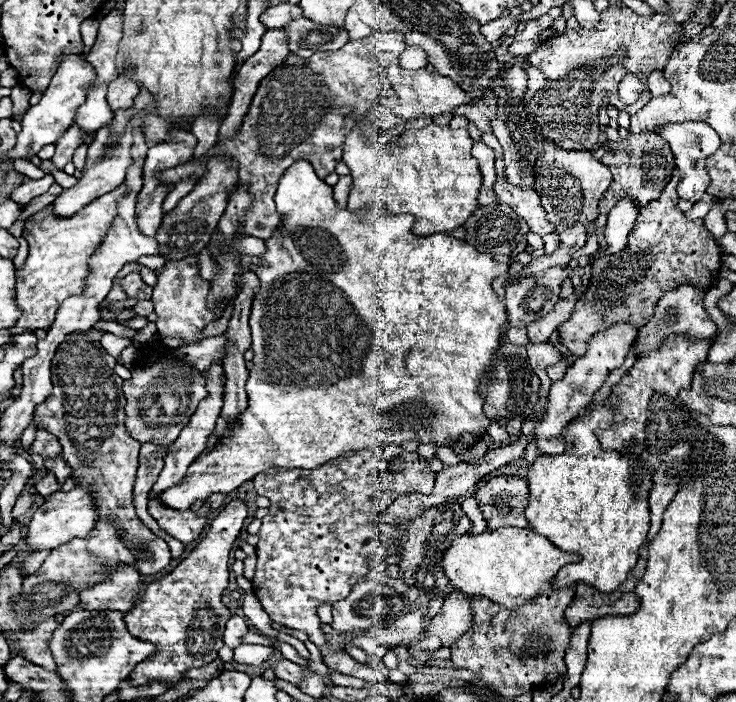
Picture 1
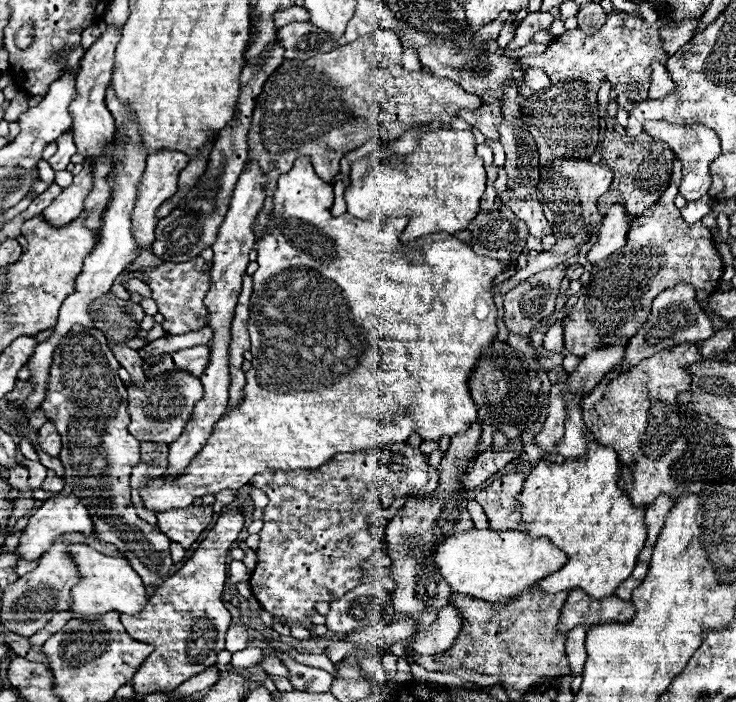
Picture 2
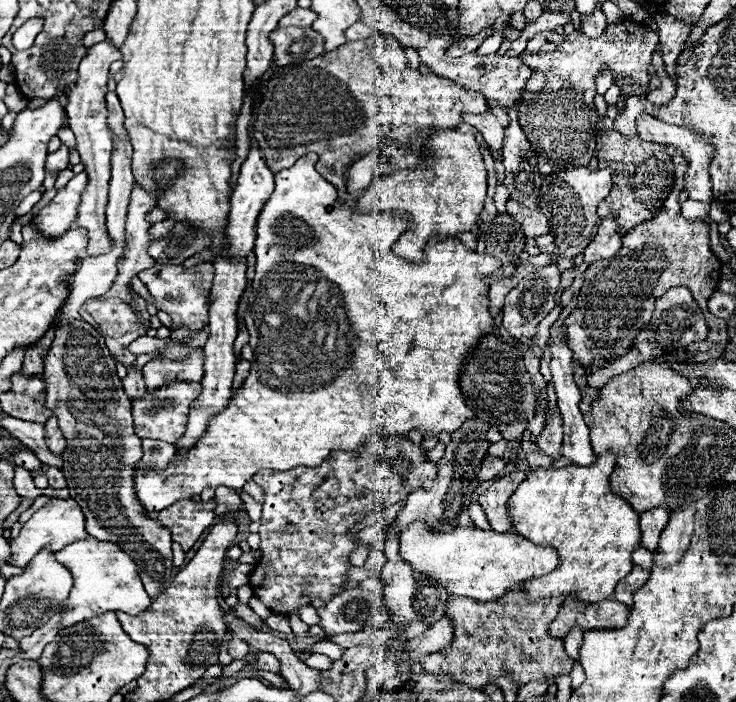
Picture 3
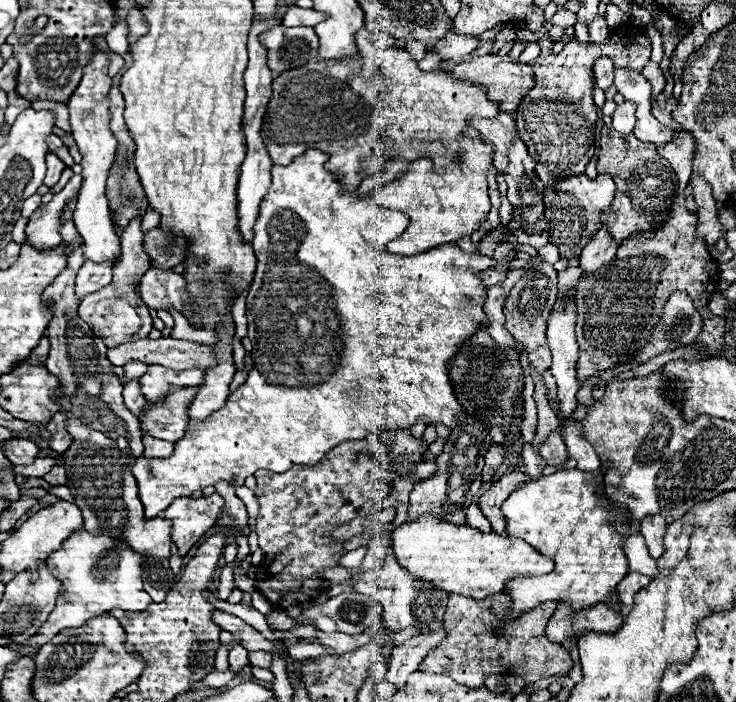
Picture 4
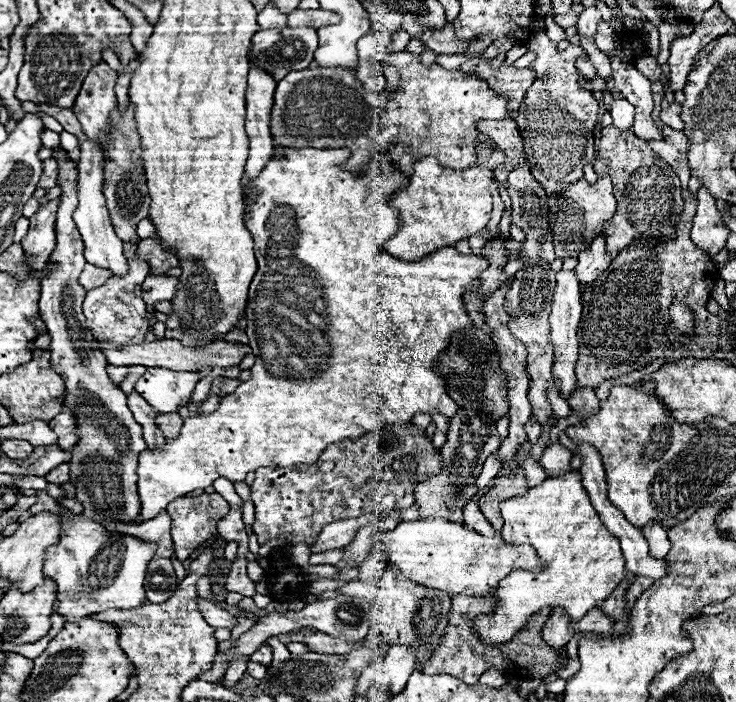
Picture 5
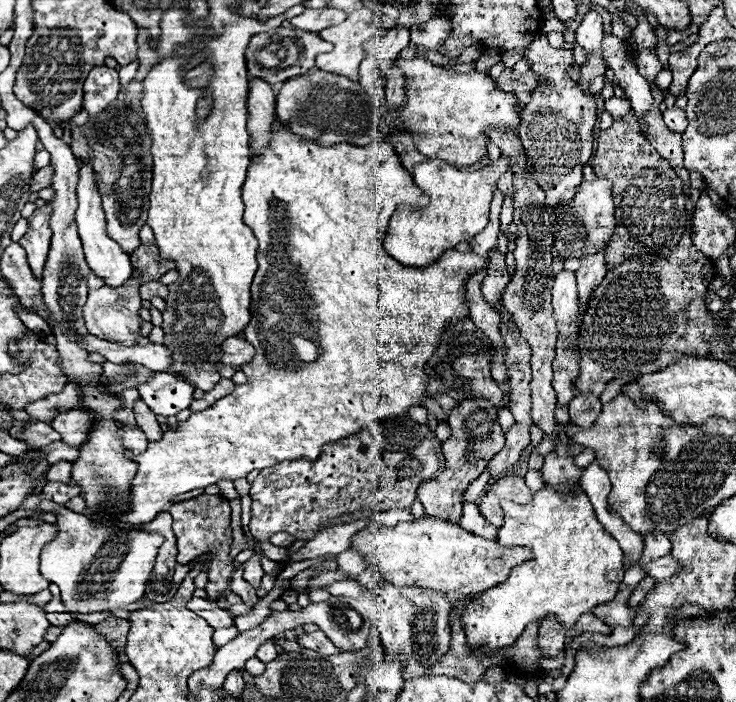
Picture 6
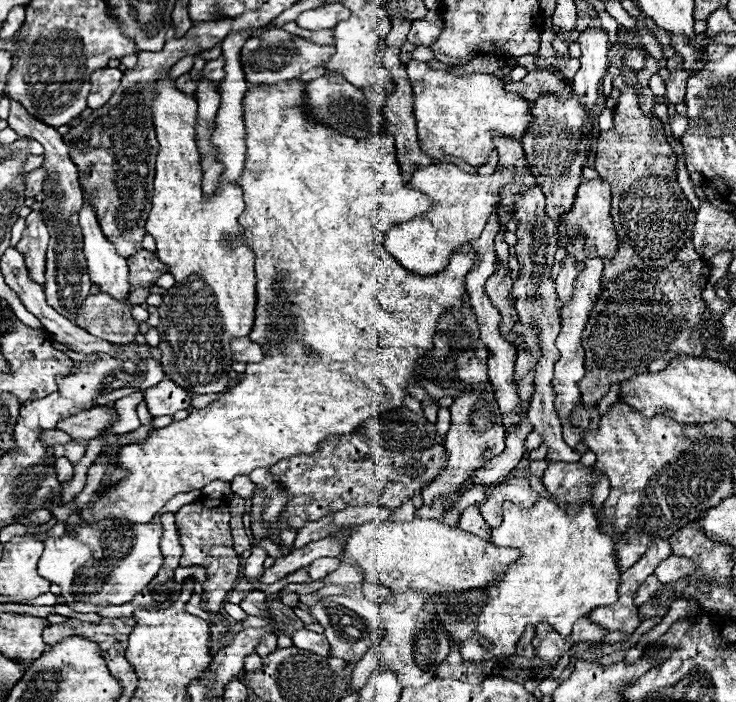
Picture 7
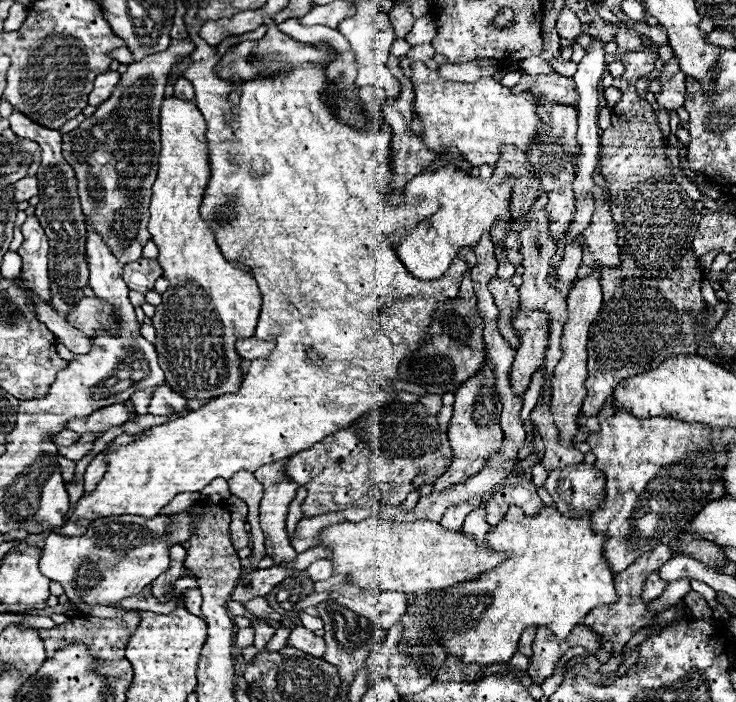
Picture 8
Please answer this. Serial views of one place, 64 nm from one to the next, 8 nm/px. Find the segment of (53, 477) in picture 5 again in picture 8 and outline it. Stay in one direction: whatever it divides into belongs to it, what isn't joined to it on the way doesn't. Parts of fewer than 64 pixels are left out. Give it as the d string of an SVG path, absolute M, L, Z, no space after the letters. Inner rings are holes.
M58 454L58 464L60 464L60 470L62 470L62 478L64 478L64 482L70 482L70 480L74 478L76 462L74 462L74 460L68 460L68 458L64 458L62 454Z

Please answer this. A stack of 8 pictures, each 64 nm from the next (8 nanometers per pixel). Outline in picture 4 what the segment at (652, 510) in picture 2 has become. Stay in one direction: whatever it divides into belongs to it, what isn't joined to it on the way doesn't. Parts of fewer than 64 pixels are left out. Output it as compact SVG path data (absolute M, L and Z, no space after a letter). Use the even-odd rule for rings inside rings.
M648 516L646 520L642 520L640 524L640 532L646 538L648 550L652 558L660 558L666 548L664 548L664 534L666 534L666 522L662 520L662 516Z

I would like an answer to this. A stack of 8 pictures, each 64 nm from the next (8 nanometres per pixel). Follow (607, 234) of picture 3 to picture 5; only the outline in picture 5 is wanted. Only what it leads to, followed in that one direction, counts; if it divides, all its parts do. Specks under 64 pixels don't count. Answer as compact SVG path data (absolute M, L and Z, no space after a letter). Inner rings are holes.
M598 236L592 246L584 252L580 252L578 256L578 266L576 266L576 276L582 288L592 286L598 276L610 266L610 256L606 254L606 246L604 246L604 236Z

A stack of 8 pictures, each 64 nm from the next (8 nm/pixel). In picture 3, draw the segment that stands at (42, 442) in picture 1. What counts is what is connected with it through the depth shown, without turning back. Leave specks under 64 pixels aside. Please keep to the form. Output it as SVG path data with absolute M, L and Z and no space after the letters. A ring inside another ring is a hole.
M54 416L44 424L46 428L46 446L54 452L54 454L62 454L66 448L66 438L62 436L62 430L58 426L58 420L54 420Z

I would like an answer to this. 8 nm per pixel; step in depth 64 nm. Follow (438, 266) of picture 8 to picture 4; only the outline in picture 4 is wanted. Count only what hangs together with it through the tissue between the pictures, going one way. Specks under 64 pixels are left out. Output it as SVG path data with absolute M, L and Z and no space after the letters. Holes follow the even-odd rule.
M460 136L458 140L462 148L458 166L435 168L429 158L421 158L409 164L408 172L374 192L374 200L382 208L400 210L412 220L412 226L386 244L388 252L398 256L416 256L446 242L458 242L462 236L470 236L480 228L482 220L486 220L490 212L486 172L492 164L494 150L488 144L468 136Z

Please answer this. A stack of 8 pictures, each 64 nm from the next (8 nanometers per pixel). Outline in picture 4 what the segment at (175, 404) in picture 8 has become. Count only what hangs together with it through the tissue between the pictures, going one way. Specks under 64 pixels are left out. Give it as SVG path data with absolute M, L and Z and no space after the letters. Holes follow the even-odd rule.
M158 364L148 366L148 372L140 378L140 392L150 404L162 404L170 392L198 386L204 378L204 370L192 368L186 372L174 372Z

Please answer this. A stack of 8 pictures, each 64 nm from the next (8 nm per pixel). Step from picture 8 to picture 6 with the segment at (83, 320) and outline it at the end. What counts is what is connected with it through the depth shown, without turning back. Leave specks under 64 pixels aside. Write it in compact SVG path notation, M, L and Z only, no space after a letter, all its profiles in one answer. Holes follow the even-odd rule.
M130 278L126 282L126 286L116 288L116 290L108 288L108 286L90 290L88 300L82 308L82 316L84 316L88 333L102 338L102 340L108 340L108 342L134 346L140 338L140 324L142 324L142 318L138 316L138 310L142 308L142 300L138 296L138 286L140 286L140 282L136 278Z

